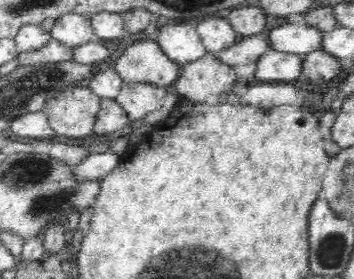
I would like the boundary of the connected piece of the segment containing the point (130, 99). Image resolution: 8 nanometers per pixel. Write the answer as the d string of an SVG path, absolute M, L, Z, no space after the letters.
M124 83L115 101L128 113L130 121L143 119L147 113L158 110L166 98L164 87L153 84Z

